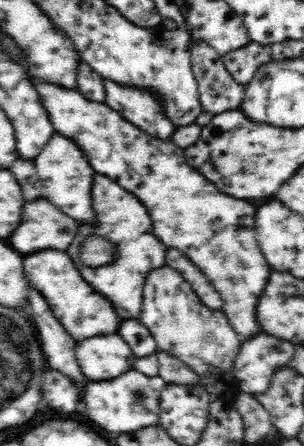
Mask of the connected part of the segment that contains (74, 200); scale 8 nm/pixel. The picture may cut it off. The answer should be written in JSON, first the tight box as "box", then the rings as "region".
{"box":[35,134,96,224],"region":[[[57,134],[51,135],[49,142],[43,147],[43,152],[35,160],[37,176],[43,184],[42,197],[51,200],[55,206],[59,206],[65,214],[81,220],[80,223],[94,224],[96,222],[91,190],[93,186],[95,169],[89,164],[83,151],[75,144],[75,141]]]}

